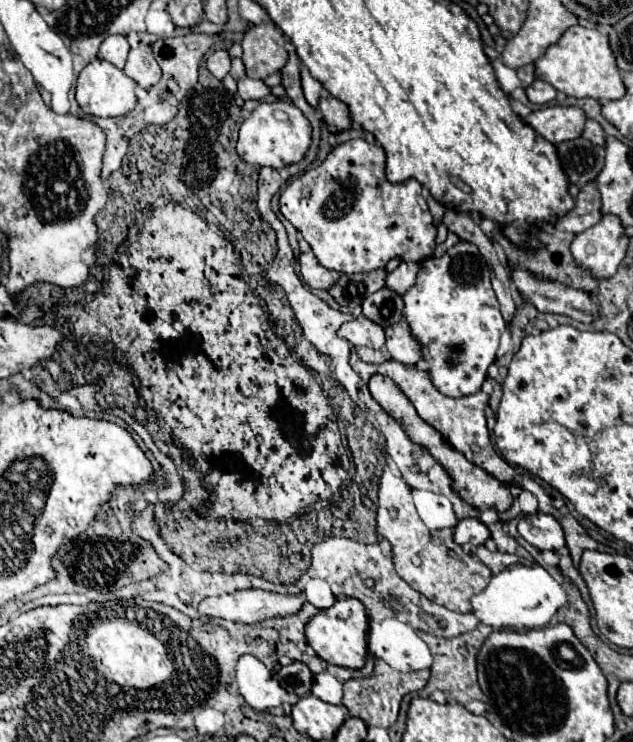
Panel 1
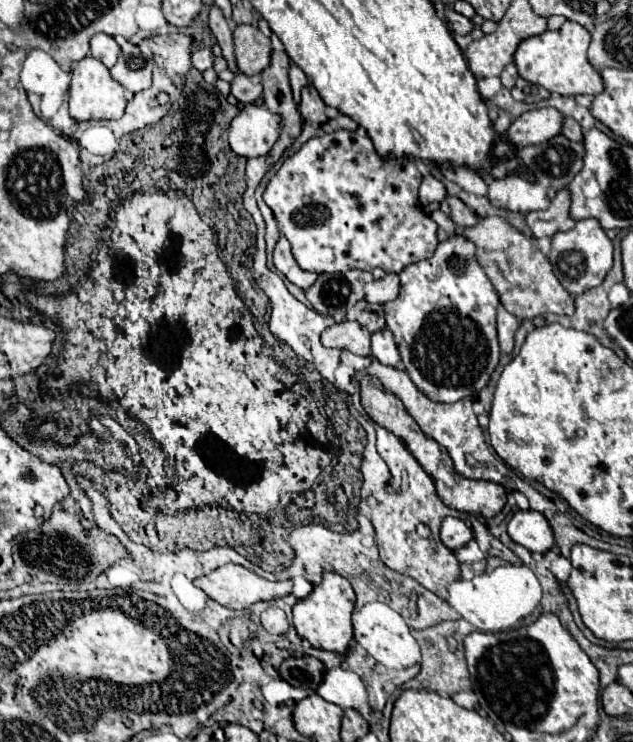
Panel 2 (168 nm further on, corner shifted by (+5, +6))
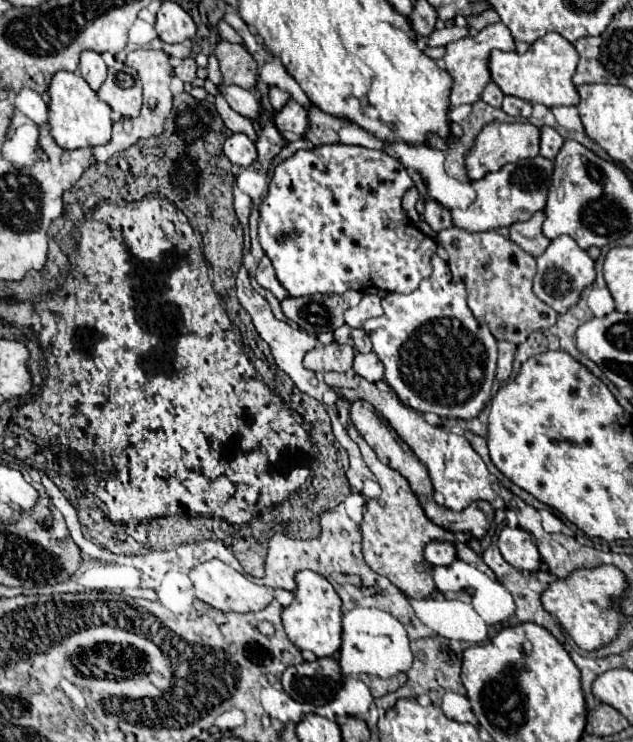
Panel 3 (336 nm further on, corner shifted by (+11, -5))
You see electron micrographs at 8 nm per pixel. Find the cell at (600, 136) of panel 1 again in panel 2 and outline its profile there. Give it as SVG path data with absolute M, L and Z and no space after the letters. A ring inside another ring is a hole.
M565 118L565 120L563 120L561 134L563 134L567 140L573 140L573 142L581 142L581 138L583 138L581 126L579 126L573 118Z

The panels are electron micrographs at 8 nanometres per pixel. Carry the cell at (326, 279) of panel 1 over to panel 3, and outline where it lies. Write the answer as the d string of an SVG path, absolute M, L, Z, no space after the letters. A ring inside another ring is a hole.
M263 257L259 261L257 281L259 281L261 287L269 289L277 299L287 299L289 297L289 291L285 291L285 287L281 287L281 283L277 283L277 277L273 275L273 265L269 263L269 257Z

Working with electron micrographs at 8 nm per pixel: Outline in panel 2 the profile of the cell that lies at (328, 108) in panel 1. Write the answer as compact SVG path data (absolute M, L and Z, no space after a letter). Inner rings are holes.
M305 86L301 92L301 104L299 104L299 114L303 116L305 122L317 122L323 124L327 122L325 116L325 102L317 94L313 86Z

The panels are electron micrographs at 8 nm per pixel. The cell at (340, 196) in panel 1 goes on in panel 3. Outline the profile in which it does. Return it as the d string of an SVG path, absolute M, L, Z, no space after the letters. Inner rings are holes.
M321 145L311 151L297 151L293 157L277 165L269 191L259 207L259 243L265 255L273 261L279 283L291 297L315 293L345 293L347 289L369 291L373 287L397 293L411 293L431 275L431 257L437 243L423 235L401 207L403 195L415 187L407 169L399 159L385 151L351 147L351 145Z

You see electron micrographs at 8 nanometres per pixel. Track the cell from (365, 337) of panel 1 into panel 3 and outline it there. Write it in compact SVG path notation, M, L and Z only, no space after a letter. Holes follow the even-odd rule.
M329 343L329 345L319 345L311 349L303 365L311 371L339 371L339 373L351 373L353 369L353 347L341 347L339 343Z

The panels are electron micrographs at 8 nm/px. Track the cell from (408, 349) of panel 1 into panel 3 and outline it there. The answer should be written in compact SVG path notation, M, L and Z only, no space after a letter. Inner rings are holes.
M357 353L355 355L355 363L353 363L353 371L367 379L367 381L379 381L383 379L383 373L385 373L385 367L381 367L381 359L377 359L377 355L371 353Z

